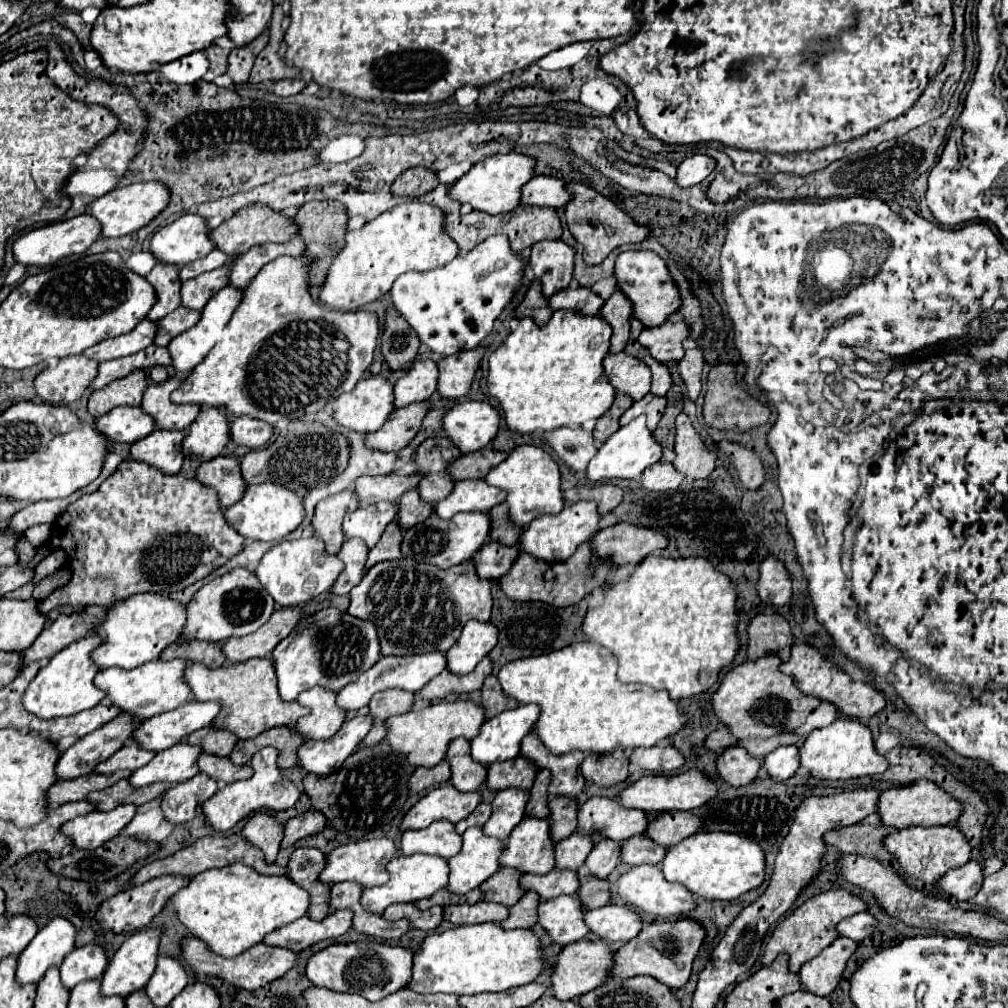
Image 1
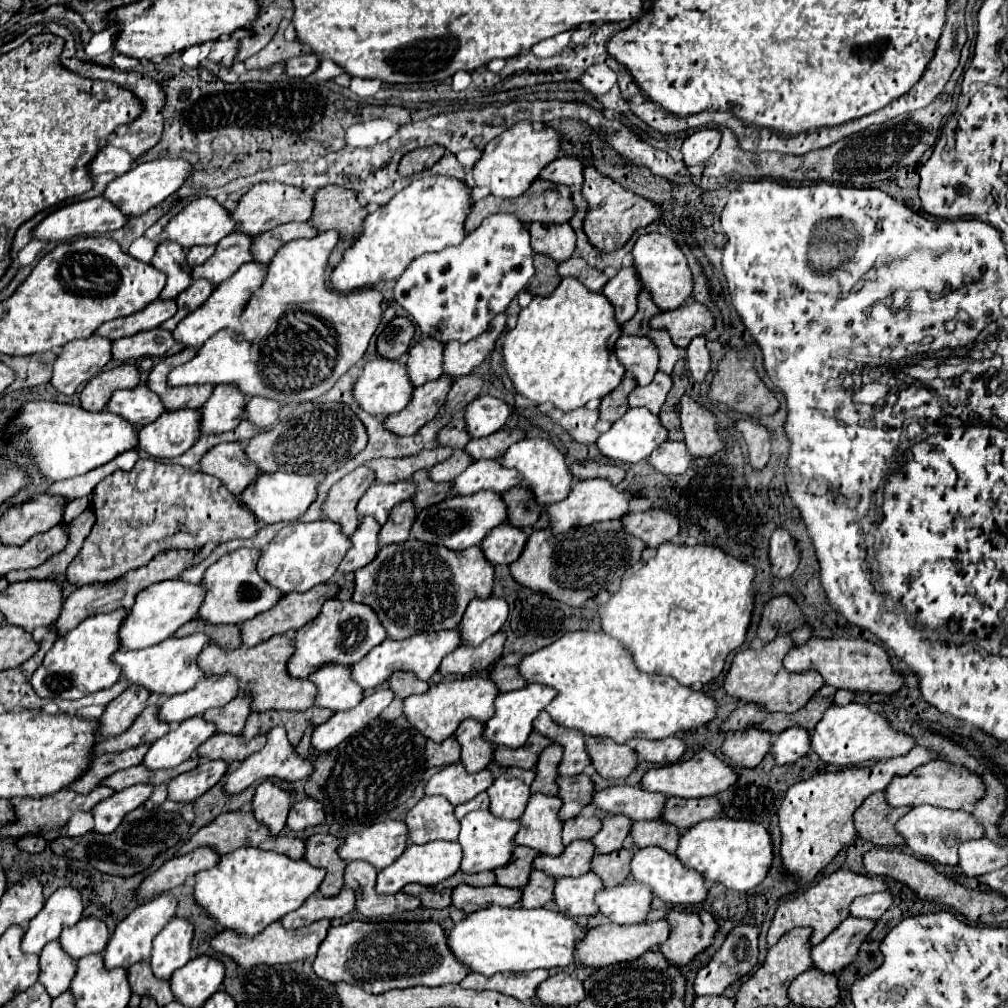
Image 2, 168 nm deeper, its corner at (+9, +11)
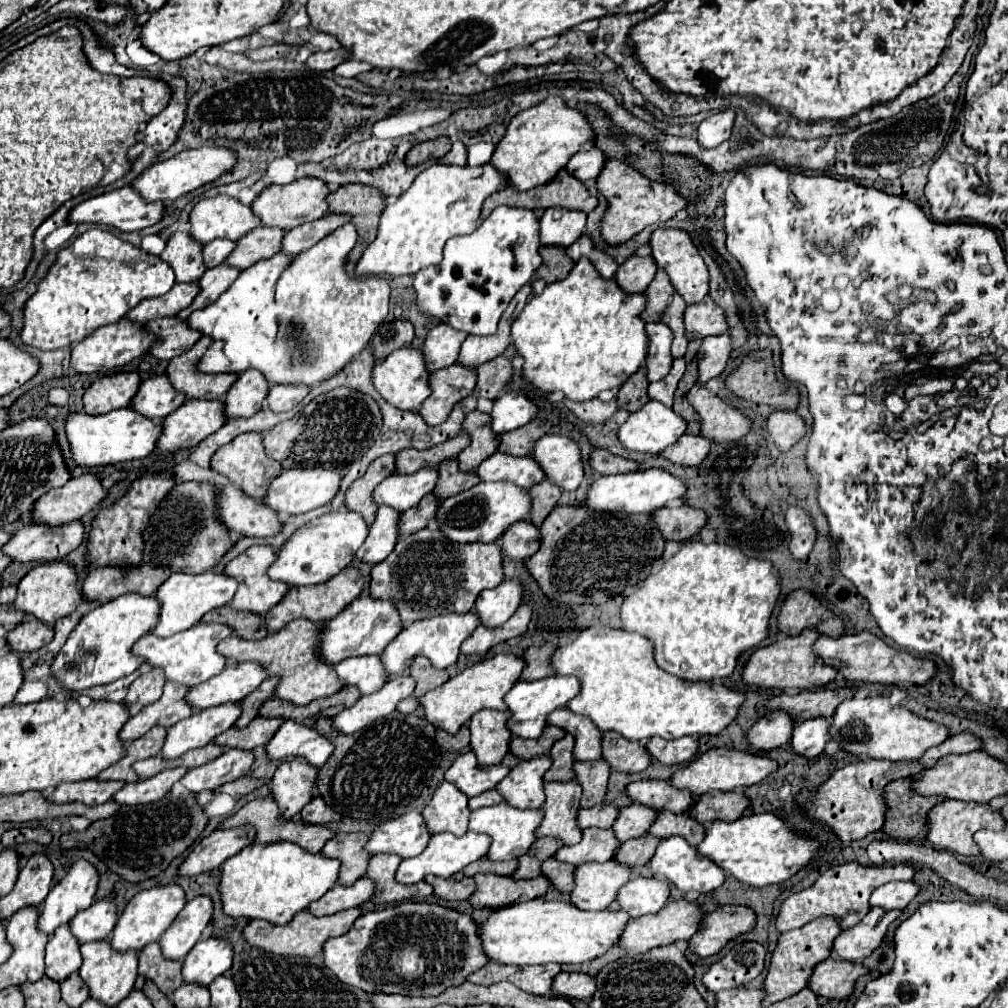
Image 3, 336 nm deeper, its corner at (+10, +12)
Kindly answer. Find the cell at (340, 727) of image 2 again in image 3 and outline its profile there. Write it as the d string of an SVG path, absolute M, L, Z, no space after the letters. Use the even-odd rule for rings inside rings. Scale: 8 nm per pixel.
M408 674L392 676L390 682L368 696L362 696L354 706L342 710L338 716L334 716L334 728L344 734L354 734L360 728L368 726L374 720L386 718L396 710L396 704L410 696L416 688L416 680Z

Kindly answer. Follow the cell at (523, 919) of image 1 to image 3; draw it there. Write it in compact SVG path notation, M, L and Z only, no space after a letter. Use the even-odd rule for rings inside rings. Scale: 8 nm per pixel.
M550 856L542 864L542 872L544 872L544 876L548 876L552 880L554 888L558 888L562 892L572 892L574 890L574 872L576 872L574 866L562 864L562 862L558 862L556 858Z

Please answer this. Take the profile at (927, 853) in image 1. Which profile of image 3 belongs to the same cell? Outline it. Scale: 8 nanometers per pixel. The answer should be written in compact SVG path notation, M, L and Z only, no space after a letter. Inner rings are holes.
M946 800L936 804L930 810L930 834L928 834L928 842L938 848L938 850L950 850L958 856L978 856L980 848L974 842L974 832L982 830L982 828L992 828L992 830L1000 830L1006 826L1004 816L1000 814L1000 810L992 808L990 804L980 804L980 802L964 802L964 800Z

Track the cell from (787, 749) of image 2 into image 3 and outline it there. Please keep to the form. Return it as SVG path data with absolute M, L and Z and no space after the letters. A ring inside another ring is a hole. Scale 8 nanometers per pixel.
M814 718L798 724L792 734L792 748L800 756L814 758L824 752L826 742L830 740L830 720L828 718Z

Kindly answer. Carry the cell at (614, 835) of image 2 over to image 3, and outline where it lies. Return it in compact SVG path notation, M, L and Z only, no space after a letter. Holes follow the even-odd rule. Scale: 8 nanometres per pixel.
M634 802L620 810L618 820L614 822L612 830L614 830L616 838L620 838L620 842L626 842L630 838L638 838L638 836L646 834L648 828L654 824L656 816L658 816L658 812L654 808Z

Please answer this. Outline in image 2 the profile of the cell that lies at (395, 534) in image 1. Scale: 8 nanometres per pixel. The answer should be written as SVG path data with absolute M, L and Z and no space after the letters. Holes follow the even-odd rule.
M403 501L393 507L389 513L387 523L379 531L379 547L391 545L391 543L405 543L409 539L411 523L415 521L417 511L413 509L411 501Z

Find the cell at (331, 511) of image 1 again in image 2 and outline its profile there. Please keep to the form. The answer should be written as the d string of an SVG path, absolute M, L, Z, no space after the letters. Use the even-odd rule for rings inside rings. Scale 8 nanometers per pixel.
M357 467L329 489L327 499L321 505L321 511L329 521L339 523L343 535L351 535L359 525L355 505L373 481L375 475L371 475L367 467Z

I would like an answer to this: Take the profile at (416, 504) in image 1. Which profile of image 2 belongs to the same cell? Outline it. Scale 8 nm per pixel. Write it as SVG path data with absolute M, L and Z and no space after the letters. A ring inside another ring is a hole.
M417 471L413 475L413 481L415 481L415 493L413 493L411 501L413 501L413 507L417 511L439 503L441 499L445 499L451 493L449 483L433 483L427 477L427 471Z

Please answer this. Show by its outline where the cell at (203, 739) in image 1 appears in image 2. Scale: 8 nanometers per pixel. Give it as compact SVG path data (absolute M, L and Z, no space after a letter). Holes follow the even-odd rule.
M235 697L223 707L209 709L203 713L203 719L213 723L217 727L217 733L229 733L229 735L239 735L245 727L245 719L249 717L249 703L251 699L247 697Z

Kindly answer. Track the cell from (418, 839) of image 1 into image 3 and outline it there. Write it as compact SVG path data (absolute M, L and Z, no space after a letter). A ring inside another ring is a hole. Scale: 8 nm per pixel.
M442 782L436 788L430 804L422 810L422 816L432 834L452 832L462 836L468 832L468 796L452 782Z

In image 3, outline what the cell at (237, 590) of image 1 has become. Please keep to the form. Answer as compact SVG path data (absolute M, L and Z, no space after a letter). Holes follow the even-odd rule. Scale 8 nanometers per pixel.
M252 546L226 566L224 572L232 574L238 580L238 592L236 592L234 600L230 602L230 606L240 608L240 610L254 610L254 614L264 616L270 608L274 608L286 596L286 592L292 586L286 582L270 580L270 576L268 576L268 568L274 564L274 560L276 560L276 552L270 546Z

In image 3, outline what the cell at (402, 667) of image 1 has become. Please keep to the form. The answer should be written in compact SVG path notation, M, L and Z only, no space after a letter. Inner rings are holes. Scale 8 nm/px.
M470 610L466 614L440 614L434 618L412 622L380 654L382 664L386 666L386 672L390 676L404 674L404 668L408 668L416 656L426 656L434 668L448 668L448 666L456 664L462 642L476 630L478 624L480 624L480 618L474 610Z

